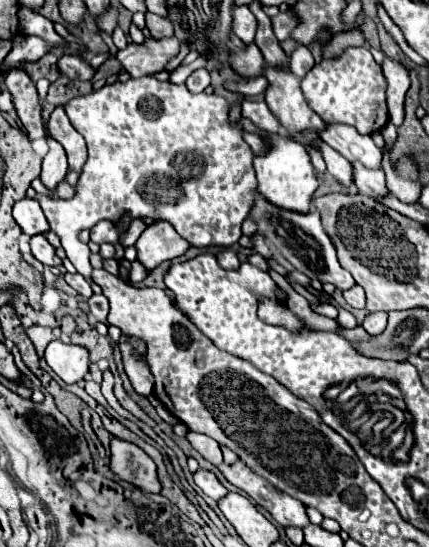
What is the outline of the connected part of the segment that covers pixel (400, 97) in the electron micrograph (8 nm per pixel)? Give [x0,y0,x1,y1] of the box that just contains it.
[382,58,410,126]

